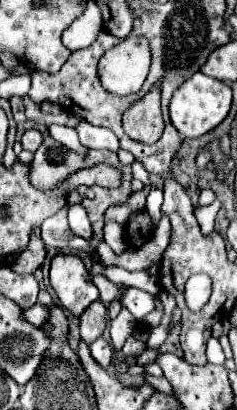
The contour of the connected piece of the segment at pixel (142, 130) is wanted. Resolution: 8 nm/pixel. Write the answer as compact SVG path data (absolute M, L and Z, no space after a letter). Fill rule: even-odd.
M156 84L144 98L134 102L122 116L124 130L130 138L140 140L144 144L158 142L164 122L160 112L160 84Z

